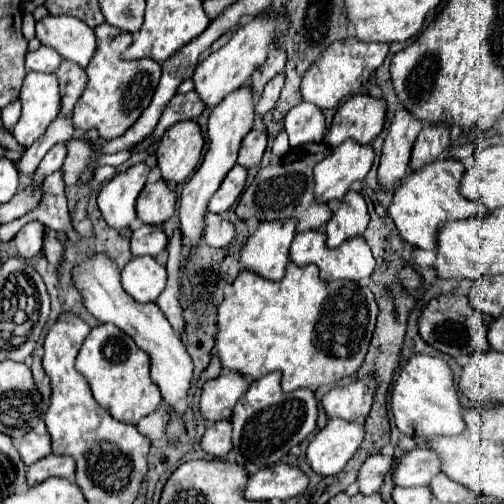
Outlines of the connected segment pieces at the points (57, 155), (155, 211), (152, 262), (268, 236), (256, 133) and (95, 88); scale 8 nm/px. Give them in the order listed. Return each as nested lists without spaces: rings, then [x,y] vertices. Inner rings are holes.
[[[65,144],[53,146],[53,150],[49,150],[49,152],[45,154],[45,158],[41,160],[39,168],[35,170],[35,174],[32,176],[32,183],[35,185],[41,185],[43,180],[45,180],[49,174],[57,172],[57,170],[61,168],[63,160],[65,160],[65,154],[67,154],[67,148],[65,148]]]
[[[165,180],[147,182],[141,190],[141,196],[137,198],[137,216],[143,220],[143,224],[161,226],[173,216],[175,202],[177,194]]]
[[[137,256],[123,268],[121,284],[137,302],[155,302],[167,284],[167,272],[153,256]]]
[[[263,220],[255,234],[249,236],[245,248],[241,250],[241,262],[247,270],[257,270],[259,276],[269,280],[281,280],[285,276],[285,266],[289,264],[289,246],[297,234],[297,220]]]
[[[255,118],[253,128],[241,142],[241,152],[239,152],[239,164],[245,168],[255,168],[259,166],[263,154],[267,148],[267,128],[261,118]]]
[[[101,24],[95,28],[95,36],[97,36],[97,52],[93,54],[89,66],[85,68],[89,84],[73,108],[73,124],[75,128],[81,130],[95,128],[99,130],[101,138],[111,140],[121,136],[129,126],[133,126],[135,120],[141,116],[141,112],[149,106],[155,86],[159,84],[161,64],[151,58],[143,58],[141,62],[121,60],[121,52],[133,42],[131,34],[121,28]]]

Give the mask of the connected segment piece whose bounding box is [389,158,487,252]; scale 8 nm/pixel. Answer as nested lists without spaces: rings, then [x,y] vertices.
[[[435,160],[427,168],[409,174],[403,184],[395,190],[393,202],[389,206],[389,214],[399,228],[403,240],[409,244],[437,252],[437,234],[445,222],[451,220],[467,220],[471,216],[483,216],[487,210],[481,204],[465,198],[459,192],[461,178],[465,176],[465,166],[457,160]]]

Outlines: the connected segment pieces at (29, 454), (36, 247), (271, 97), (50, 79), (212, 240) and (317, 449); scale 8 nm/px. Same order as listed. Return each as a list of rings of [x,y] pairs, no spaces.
[[[27,432],[23,436],[23,442],[19,446],[19,454],[27,466],[31,466],[35,460],[41,460],[51,454],[51,436],[49,434],[37,434],[37,432]]]
[[[35,220],[27,222],[15,238],[19,256],[21,258],[33,258],[43,246],[43,234],[45,234],[45,226],[41,222],[35,222]]]
[[[283,74],[273,78],[267,86],[265,86],[265,92],[261,94],[261,98],[255,102],[255,116],[265,116],[273,106],[275,102],[279,100],[279,92],[281,92],[281,86],[283,86]]]
[[[31,72],[21,88],[21,118],[13,128],[13,136],[19,144],[33,144],[59,114],[59,88],[55,74]]]
[[[209,212],[205,216],[207,220],[207,228],[205,228],[205,236],[203,240],[215,248],[223,248],[227,246],[233,236],[235,236],[235,226],[229,222],[229,218],[225,214],[213,214]]]
[[[329,420],[307,448],[307,460],[317,474],[331,476],[345,468],[365,438],[365,420]]]

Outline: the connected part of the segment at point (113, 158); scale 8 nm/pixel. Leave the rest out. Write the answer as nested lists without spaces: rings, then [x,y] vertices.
[[[119,152],[119,154],[109,154],[109,156],[101,156],[99,158],[99,166],[103,164],[111,164],[111,166],[121,166],[131,158],[129,152]]]

